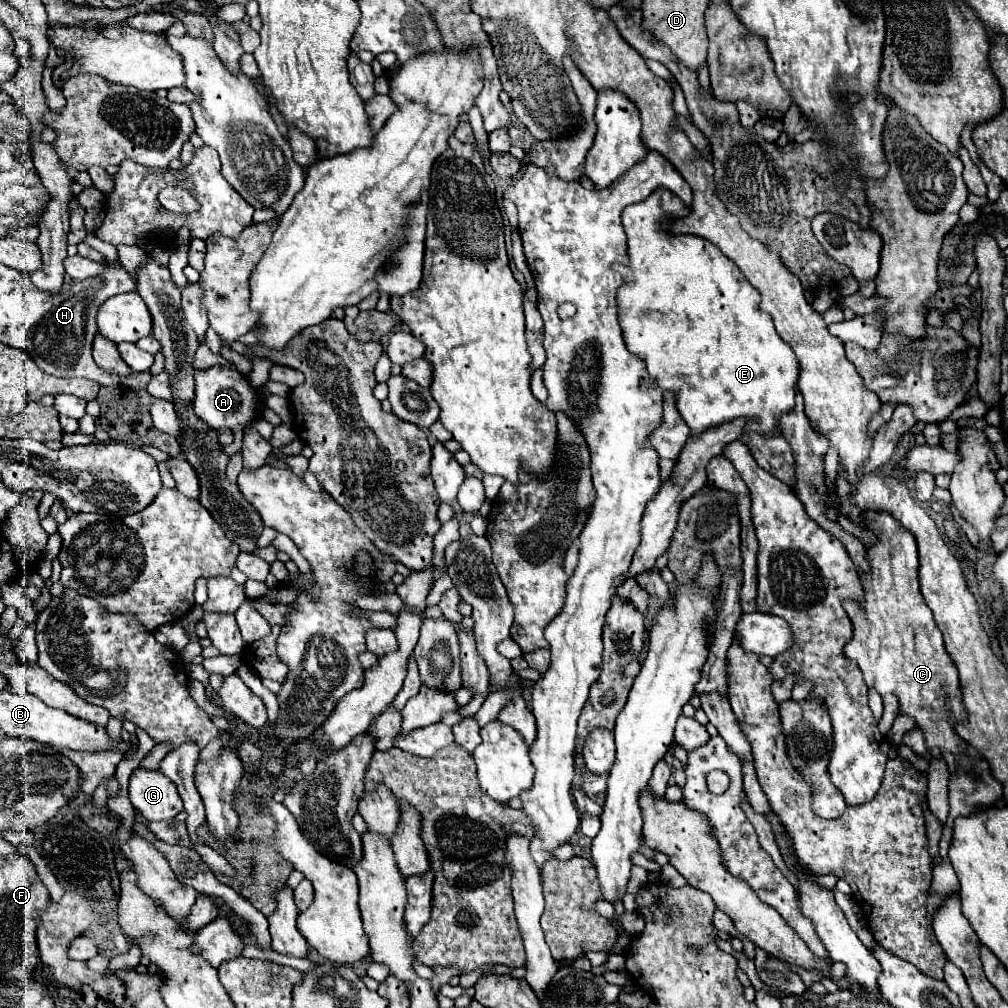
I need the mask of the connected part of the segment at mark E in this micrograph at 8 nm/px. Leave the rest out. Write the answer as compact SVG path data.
M655 189L655 193L651 193L645 201L641 203L633 203L623 211L623 229L627 235L627 255L629 255L629 265L621 267L621 273L625 277L625 283L617 289L617 299L619 299L619 323L623 327L623 337L627 343L627 349L639 357L643 357L645 361L645 369L649 375L653 375L653 383L643 383L641 389L649 389L649 387L657 387L663 393L671 393L675 399L675 407L679 411L679 415L683 417L683 421L689 425L691 429L691 437L701 435L703 431L711 429L711 427L719 427L723 423L729 423L733 419L747 419L745 427L743 427L743 435L781 435L781 417L789 411L793 411L795 407L795 393L797 393L797 381L799 381L799 363L797 357L793 353L793 349L777 335L771 315L763 313L759 309L759 291L755 287L749 285L749 281L745 281L743 273L737 269L737 265L723 255L723 251L713 245L711 241L697 237L697 235L669 235L667 229L663 229L659 225L659 219L663 219L665 215L677 215L683 217L687 215L689 209L683 207L683 203L679 201L679 197L675 199L671 191L667 189Z

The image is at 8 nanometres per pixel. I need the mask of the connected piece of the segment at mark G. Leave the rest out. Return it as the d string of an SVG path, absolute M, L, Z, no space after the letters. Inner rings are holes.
M133 771L129 781L129 799L147 821L171 821L183 811L183 801L175 783L159 771Z

